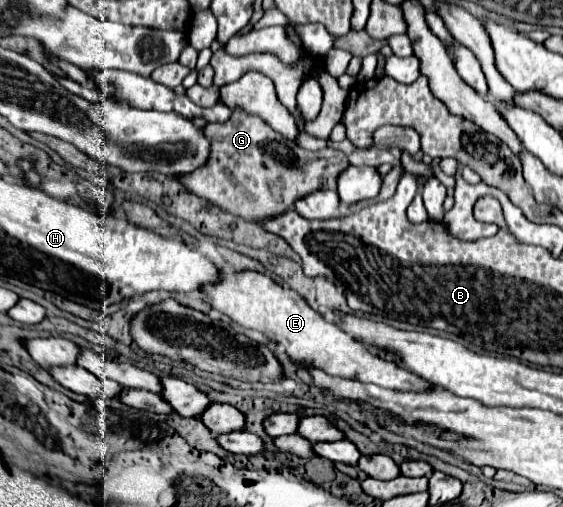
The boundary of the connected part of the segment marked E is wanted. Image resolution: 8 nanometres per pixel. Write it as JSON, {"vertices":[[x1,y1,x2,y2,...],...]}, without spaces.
{"vertices":[[236,272,220,276,216,286,206,286,204,292,212,298,212,308,220,314,230,316,238,326,258,330,269,339,270,350,277,354,287,354,296,358,296,362,312,362,312,366,320,366,326,374,356,378,358,382,372,382,384,388,396,390,426,390,430,384,408,372,406,368,384,362,376,358,362,342,346,334,334,324,328,324,318,312,314,312,306,300,284,286,278,286,272,278,258,272]]}

